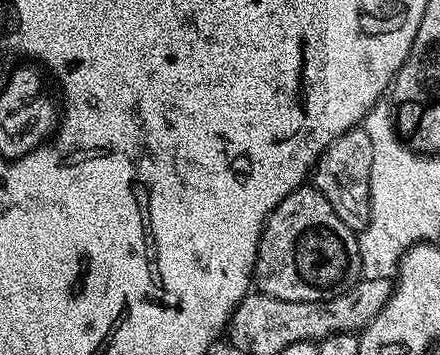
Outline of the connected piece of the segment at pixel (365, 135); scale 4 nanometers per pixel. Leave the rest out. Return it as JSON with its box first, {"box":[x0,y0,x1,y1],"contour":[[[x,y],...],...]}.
{"box":[313,126,373,232],"contour":[[[362,126],[352,127],[337,141],[333,141],[323,151],[323,156],[315,162],[313,168],[313,186],[320,191],[333,205],[333,213],[349,225],[353,232],[360,232],[369,225],[371,216],[371,198],[369,197],[369,181],[373,169],[373,144],[369,141],[369,133]]]}

